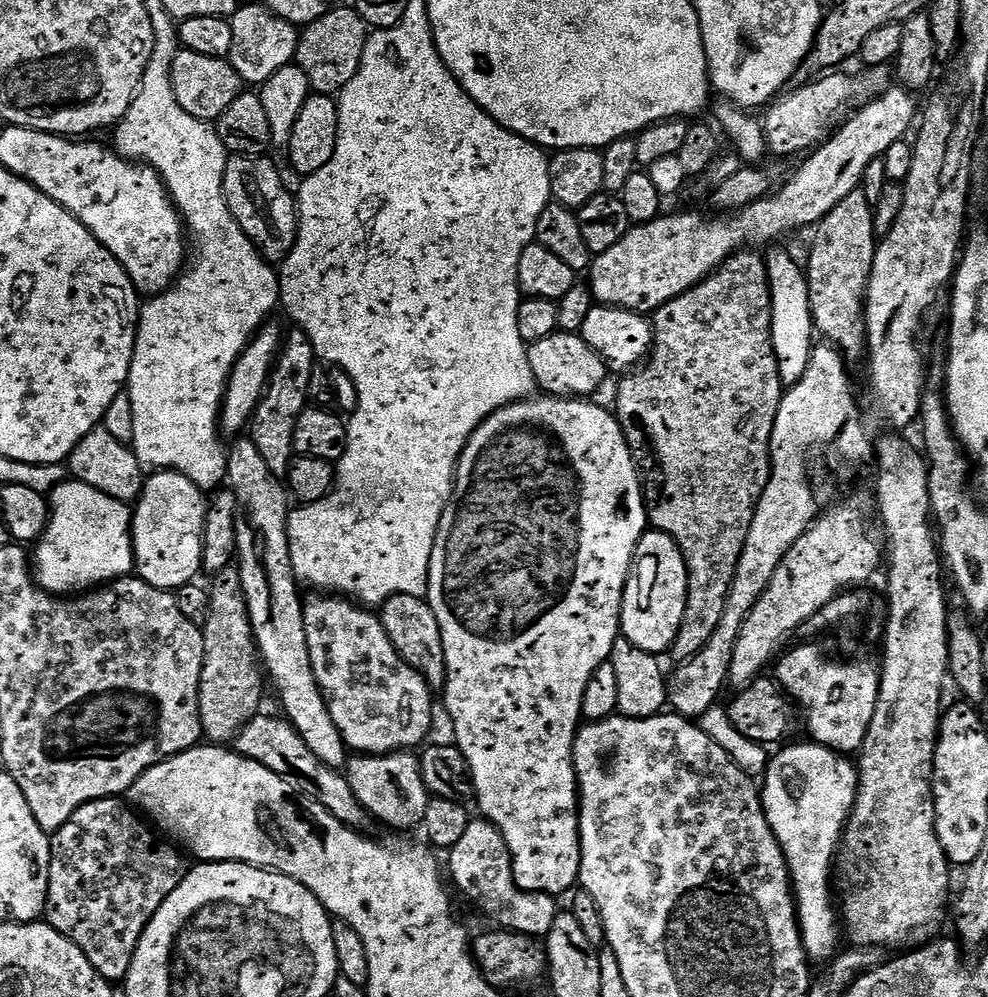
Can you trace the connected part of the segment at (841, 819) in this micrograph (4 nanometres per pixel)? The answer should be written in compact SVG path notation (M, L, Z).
M807 742L796 744L793 748L784 746L780 752L771 757L770 763L762 777L762 799L764 813L782 846L786 858L788 878L796 897L796 919L800 922L800 937L809 961L831 961L837 955L836 939L841 939L842 932L838 927L838 912L834 907L834 888L830 881L834 876L834 861L844 834L844 826L856 801L858 768L852 764L847 755L823 748L821 744Z

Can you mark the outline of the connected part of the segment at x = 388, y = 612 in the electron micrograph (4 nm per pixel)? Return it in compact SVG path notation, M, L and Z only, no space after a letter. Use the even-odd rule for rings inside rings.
M398 594L389 598L385 604L379 605L378 615L400 657L427 682L429 688L443 689L446 682L446 662L442 646L442 630L427 599L410 594Z

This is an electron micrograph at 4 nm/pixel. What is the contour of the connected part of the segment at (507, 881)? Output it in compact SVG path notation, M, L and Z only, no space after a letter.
M469 819L458 846L450 849L447 856L446 872L450 880L452 875L461 894L473 900L496 923L493 925L509 932L521 932L523 936L547 937L558 911L557 897L547 896L544 892L524 892L516 884L510 850L502 834L489 820Z

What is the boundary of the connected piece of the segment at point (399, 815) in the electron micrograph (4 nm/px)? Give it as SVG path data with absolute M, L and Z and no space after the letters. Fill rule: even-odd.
M408 750L387 752L385 756L356 754L347 761L346 775L350 782L350 790L354 790L354 798L358 798L358 802L362 802L362 806L370 813L373 821L380 823L381 820L388 828L419 829L423 825L430 793L426 790L426 784L422 782L419 755Z

